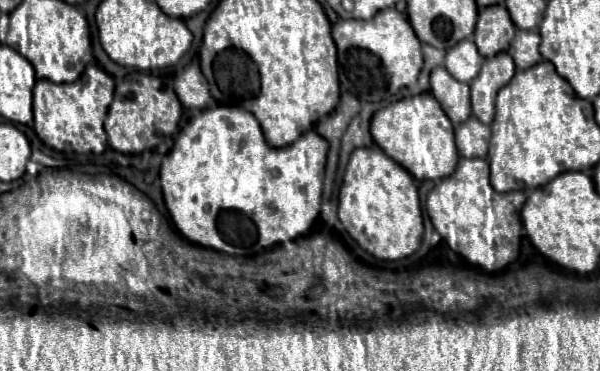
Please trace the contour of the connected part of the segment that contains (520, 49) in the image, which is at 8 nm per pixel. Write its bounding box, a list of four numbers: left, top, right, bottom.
[509,30,541,70]

